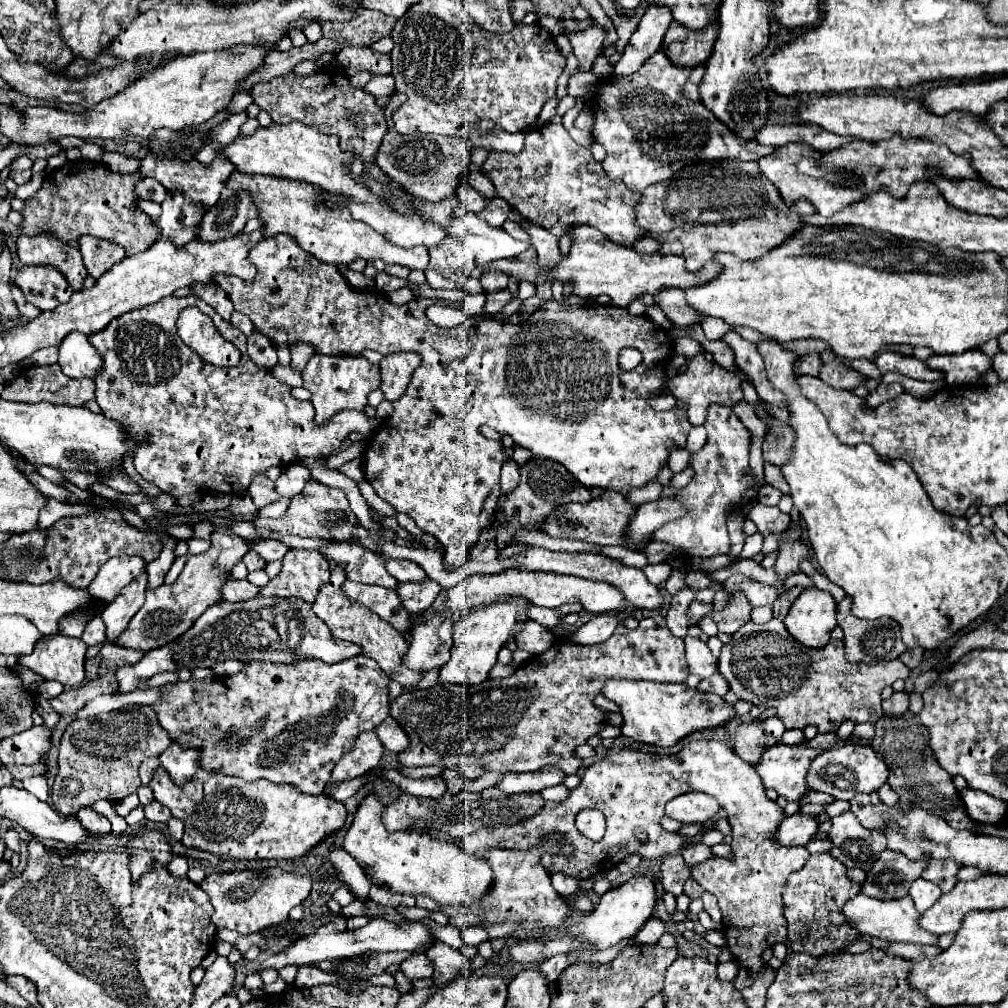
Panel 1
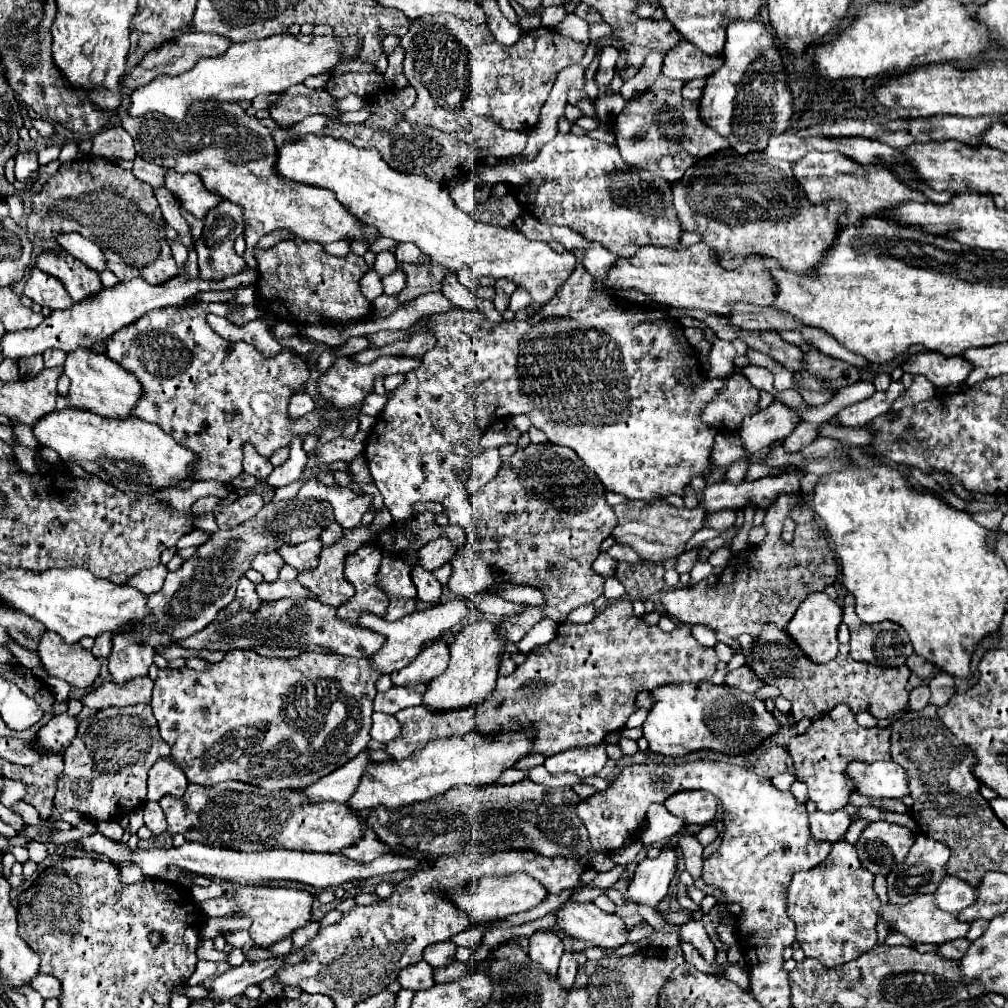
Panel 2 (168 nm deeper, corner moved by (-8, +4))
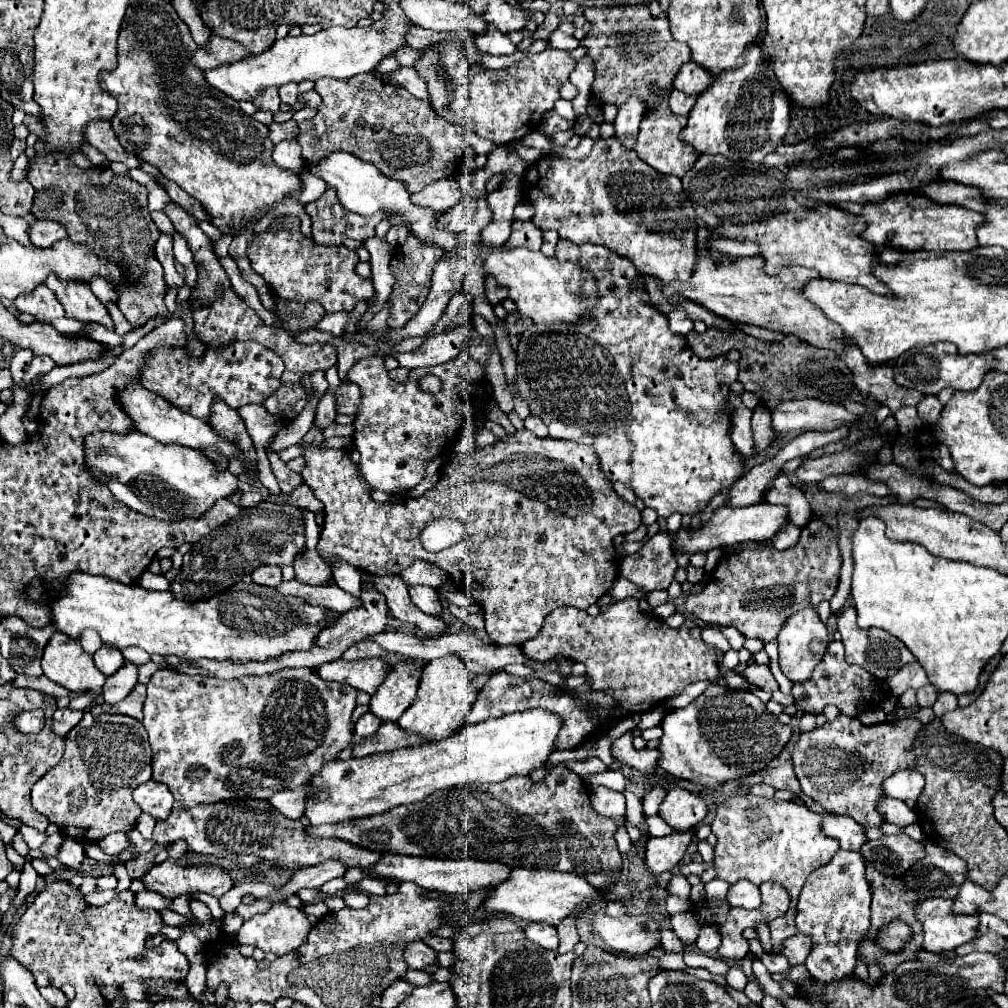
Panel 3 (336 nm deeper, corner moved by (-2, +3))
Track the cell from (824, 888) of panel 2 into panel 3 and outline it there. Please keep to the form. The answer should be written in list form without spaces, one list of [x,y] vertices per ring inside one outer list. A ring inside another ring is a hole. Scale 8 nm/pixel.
[[[837,851],[825,867],[813,871],[799,897],[797,929],[813,939],[813,949],[805,961],[811,977],[823,985],[853,975],[857,963],[857,943],[871,925],[871,891],[865,879],[865,859],[857,851]]]

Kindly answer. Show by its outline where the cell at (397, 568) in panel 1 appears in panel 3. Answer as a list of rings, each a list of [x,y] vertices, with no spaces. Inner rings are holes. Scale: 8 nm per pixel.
[[[427,585],[409,587],[409,595],[411,595],[411,601],[415,603],[415,607],[419,607],[419,611],[423,611],[427,615],[435,615],[437,617],[443,611],[437,591],[427,587]]]

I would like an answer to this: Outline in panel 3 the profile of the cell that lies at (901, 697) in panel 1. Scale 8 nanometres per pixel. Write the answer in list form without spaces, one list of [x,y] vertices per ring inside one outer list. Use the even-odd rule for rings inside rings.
[[[925,685],[925,687],[921,687],[917,691],[917,703],[919,703],[919,707],[931,707],[937,701],[937,697],[939,697],[939,693],[935,691],[933,685]]]

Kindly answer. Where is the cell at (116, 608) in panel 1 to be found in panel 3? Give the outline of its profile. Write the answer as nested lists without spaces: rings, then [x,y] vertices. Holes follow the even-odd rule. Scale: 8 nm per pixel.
[[[125,663],[115,675],[107,677],[103,685],[103,701],[111,705],[119,703],[131,693],[135,685],[137,685],[137,667],[133,663]]]

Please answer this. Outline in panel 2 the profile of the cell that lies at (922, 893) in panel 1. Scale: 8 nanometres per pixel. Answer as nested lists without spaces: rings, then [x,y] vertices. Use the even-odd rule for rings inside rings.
[[[945,876],[943,882],[937,886],[935,890],[935,904],[939,906],[939,910],[945,912],[959,912],[967,906],[971,906],[975,902],[975,892],[973,886],[969,886],[967,882],[953,878],[953,876]]]

